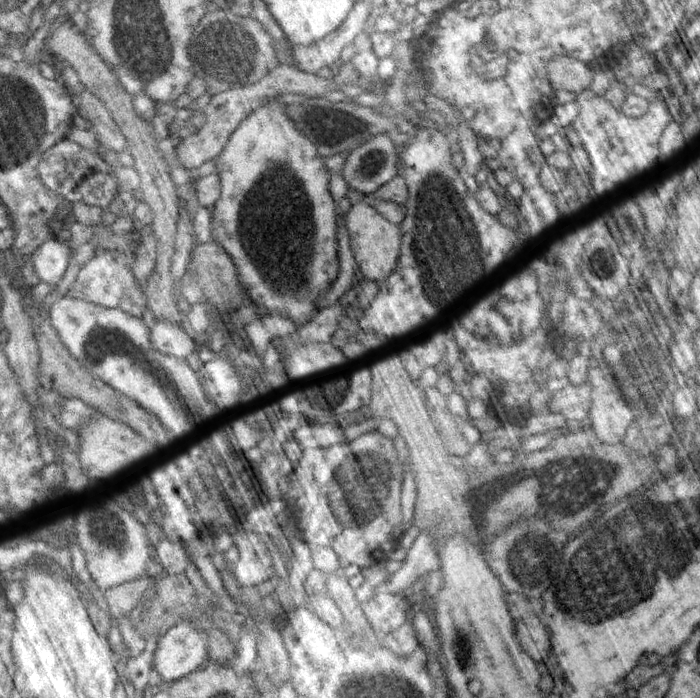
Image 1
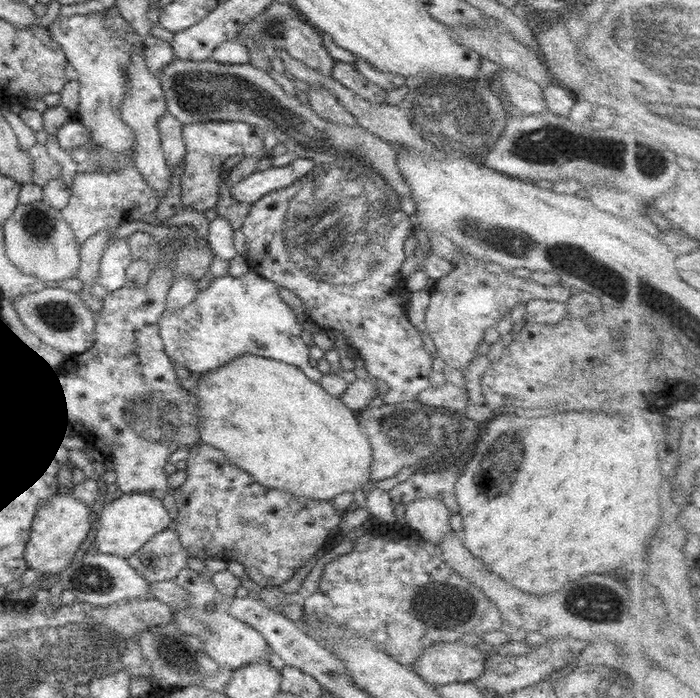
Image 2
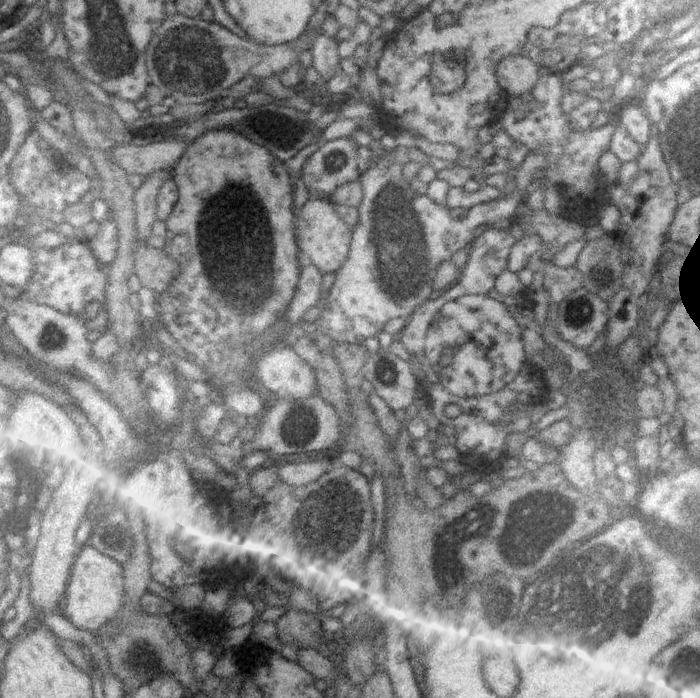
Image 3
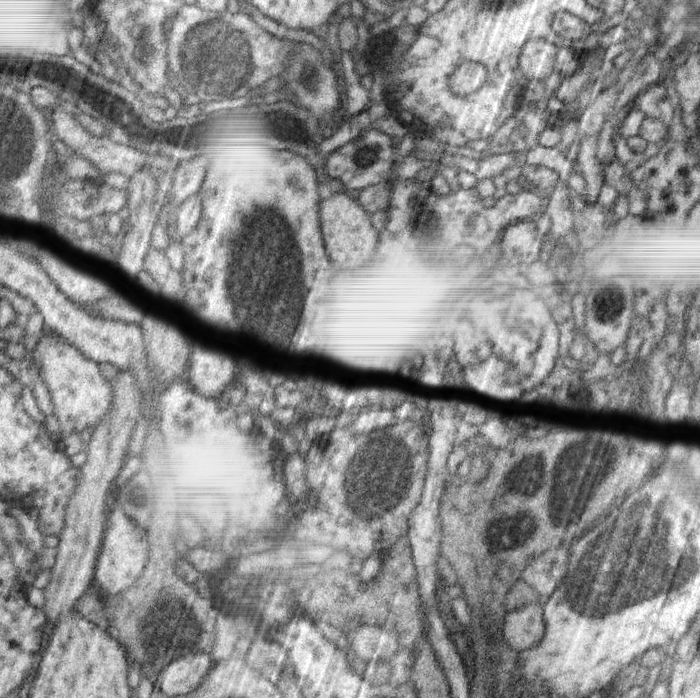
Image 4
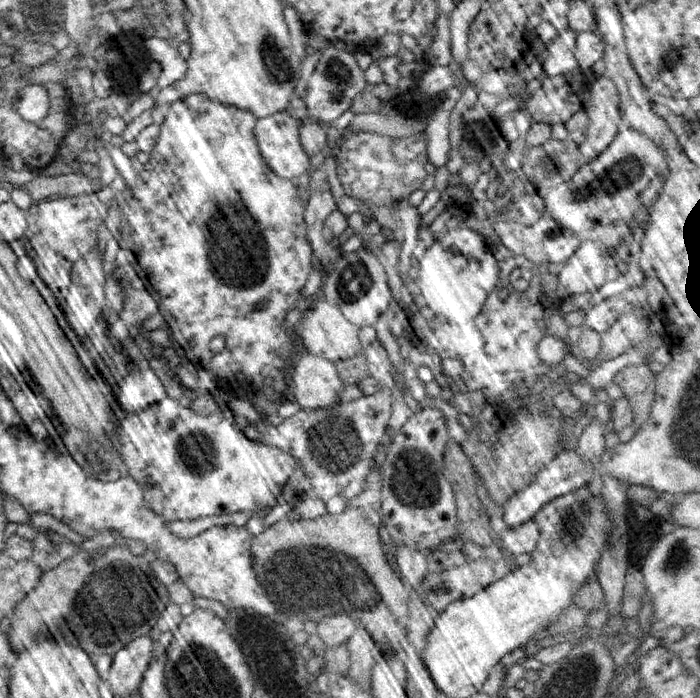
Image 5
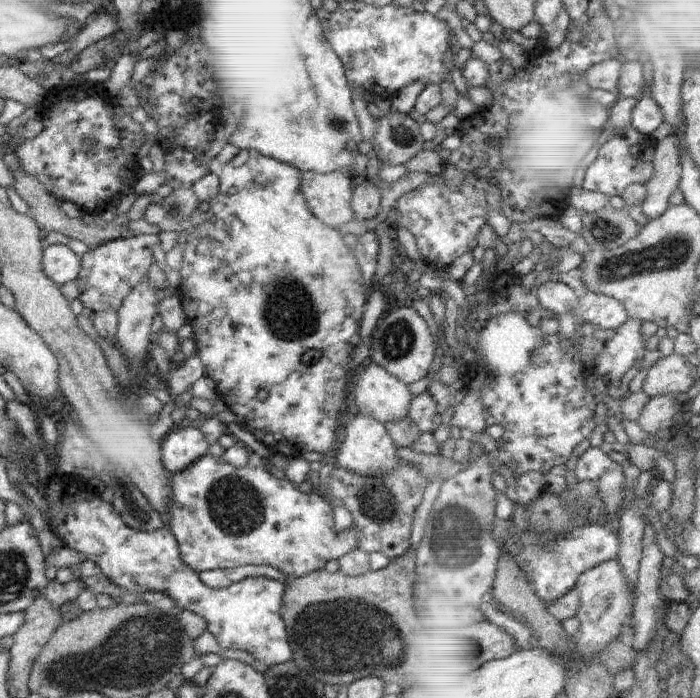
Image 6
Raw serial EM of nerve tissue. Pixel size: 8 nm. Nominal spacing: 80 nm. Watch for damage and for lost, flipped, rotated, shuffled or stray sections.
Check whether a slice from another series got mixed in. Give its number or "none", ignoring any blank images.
2

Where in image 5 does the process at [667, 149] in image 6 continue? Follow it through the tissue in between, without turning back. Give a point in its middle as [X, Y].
[605, 120]

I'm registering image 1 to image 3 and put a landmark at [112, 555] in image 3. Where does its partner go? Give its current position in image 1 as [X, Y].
[121, 506]

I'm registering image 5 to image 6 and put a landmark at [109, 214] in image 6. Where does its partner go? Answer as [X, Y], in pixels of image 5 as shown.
[55, 171]

